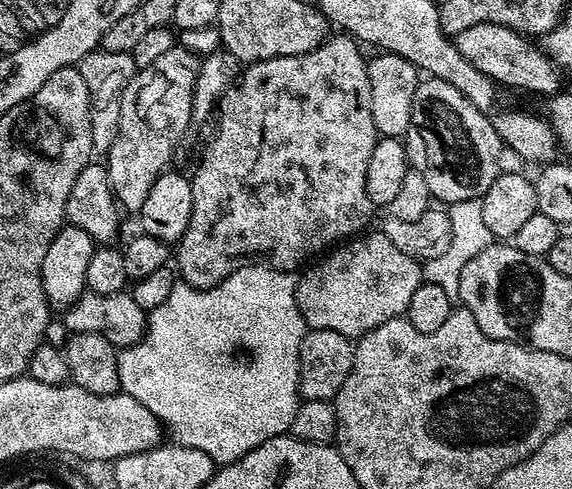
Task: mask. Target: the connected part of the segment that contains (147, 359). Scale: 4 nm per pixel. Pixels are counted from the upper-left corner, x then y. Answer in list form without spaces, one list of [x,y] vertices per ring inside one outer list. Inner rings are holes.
[[[249,264],[236,270],[224,282],[214,288],[193,288],[187,284],[175,283],[172,294],[156,310],[149,313],[146,322],[146,333],[138,344],[131,348],[121,349],[118,353],[118,383],[121,391],[127,396],[136,398],[144,406],[148,406],[150,413],[168,429],[173,443],[182,444],[186,448],[204,450],[213,458],[215,465],[231,464],[239,460],[244,454],[256,450],[268,438],[285,436],[290,432],[292,422],[296,418],[296,410],[300,403],[298,394],[298,379],[300,378],[300,342],[307,334],[306,319],[298,308],[298,281],[294,272],[281,272],[279,268],[272,268],[269,264]]]

